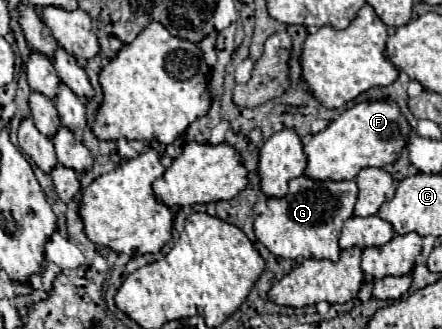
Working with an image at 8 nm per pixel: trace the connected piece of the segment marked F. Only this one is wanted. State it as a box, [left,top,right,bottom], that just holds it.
[305,102,409,180]

